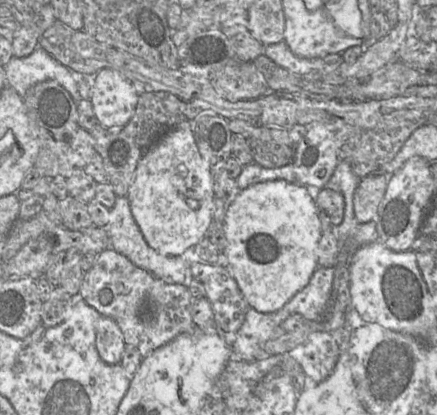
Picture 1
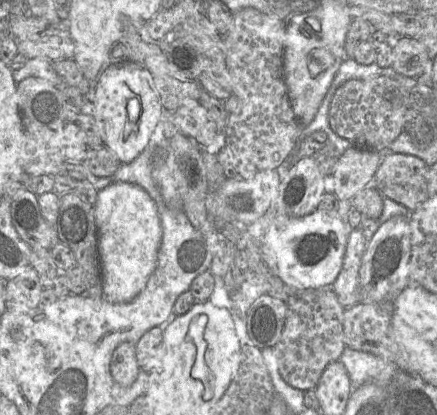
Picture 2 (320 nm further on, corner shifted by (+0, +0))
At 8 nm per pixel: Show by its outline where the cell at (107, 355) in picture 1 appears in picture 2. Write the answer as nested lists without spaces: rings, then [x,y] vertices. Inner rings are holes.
[[[122,342],[115,348],[111,357],[110,371],[113,379],[121,386],[128,387],[135,382],[140,368],[133,343]]]

